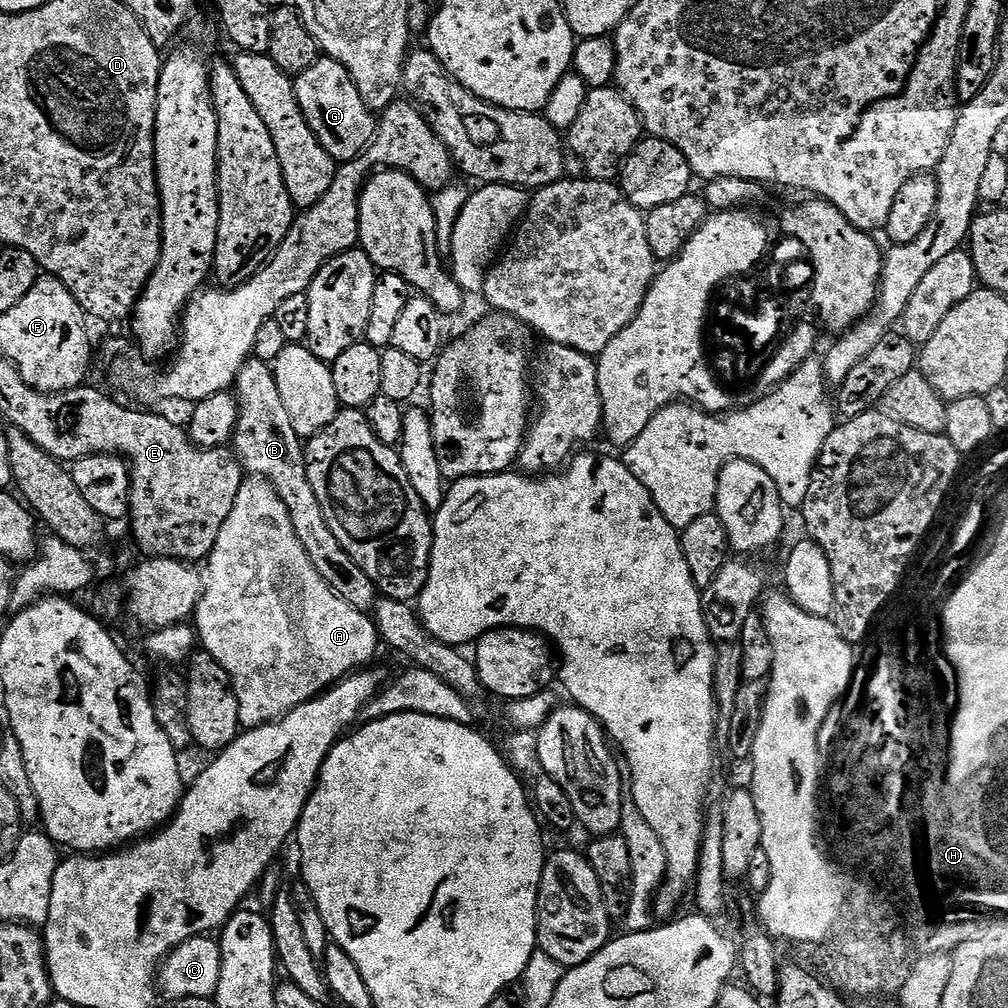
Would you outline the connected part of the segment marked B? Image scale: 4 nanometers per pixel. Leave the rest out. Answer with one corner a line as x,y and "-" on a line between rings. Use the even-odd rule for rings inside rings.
255,358
247,360
236,379
234,395
240,404
234,451
245,473
269,480
275,486
278,498
290,514
290,522
294,522
298,542
306,546
306,554
310,554
310,562
314,562
314,570
318,570
318,574
322,574
327,584
343,600
350,602
350,606
359,612
371,613
378,599
376,583
358,562
354,562
354,558
350,558
350,554
342,550
342,542
334,538
334,530
330,530
326,522
318,494
314,494
314,486
308,481
305,445
294,426
290,426
290,414
286,414
286,405
282,402
282,394
278,394
278,382
271,367

